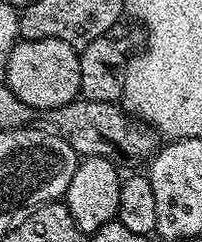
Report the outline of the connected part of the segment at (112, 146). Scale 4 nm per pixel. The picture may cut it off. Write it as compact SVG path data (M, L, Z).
M82 97L46 112L46 122L61 136L80 157L87 155L92 161L107 159L120 168L139 169L154 156L161 146L160 136L154 127L130 116L119 103L93 101Z

